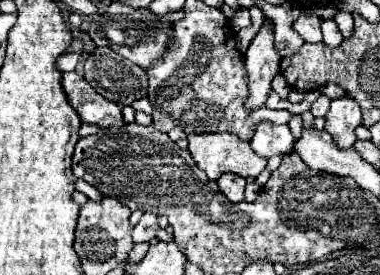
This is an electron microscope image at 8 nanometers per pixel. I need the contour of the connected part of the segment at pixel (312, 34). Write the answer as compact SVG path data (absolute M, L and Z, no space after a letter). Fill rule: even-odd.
M300 16L294 22L294 30L306 40L306 42L322 42L322 32L320 32L320 18L318 16Z

